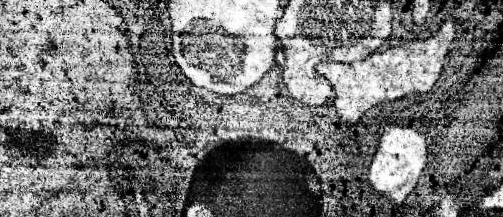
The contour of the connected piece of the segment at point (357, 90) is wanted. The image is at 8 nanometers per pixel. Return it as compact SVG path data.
M445 25L437 31L437 35L421 41L411 41L401 47L389 47L387 51L375 51L361 61L355 63L321 63L317 65L319 73L323 73L333 87L333 103L337 107L337 115L345 123L357 123L361 115L383 101L401 99L409 93L427 93L431 85L439 79L441 63L449 53L449 45L455 39L455 27Z

